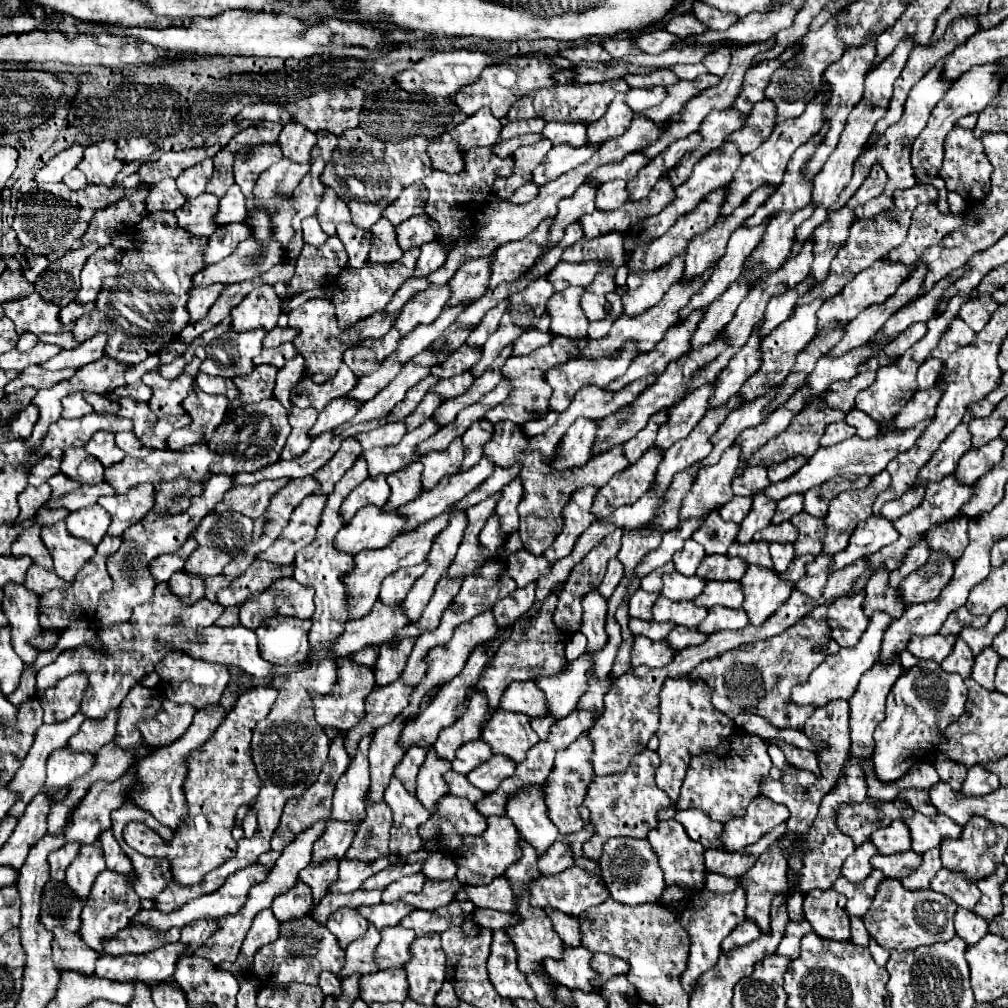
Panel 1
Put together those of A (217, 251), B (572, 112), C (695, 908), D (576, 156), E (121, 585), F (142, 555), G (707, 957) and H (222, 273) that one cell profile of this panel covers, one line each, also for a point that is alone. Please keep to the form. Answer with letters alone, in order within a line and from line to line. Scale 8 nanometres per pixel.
A
B
C G
D
E F
H

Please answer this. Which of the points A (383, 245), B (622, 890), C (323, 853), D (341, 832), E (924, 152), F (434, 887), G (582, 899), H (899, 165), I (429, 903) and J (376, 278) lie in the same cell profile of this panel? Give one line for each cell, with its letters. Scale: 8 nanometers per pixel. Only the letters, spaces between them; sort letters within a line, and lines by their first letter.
A
B
C D
E
F I
G
H
J

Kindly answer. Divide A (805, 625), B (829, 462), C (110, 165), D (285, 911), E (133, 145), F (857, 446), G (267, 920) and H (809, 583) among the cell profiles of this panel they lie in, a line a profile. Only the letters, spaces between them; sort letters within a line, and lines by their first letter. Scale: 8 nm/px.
A
B F
C
D
E
G
H

